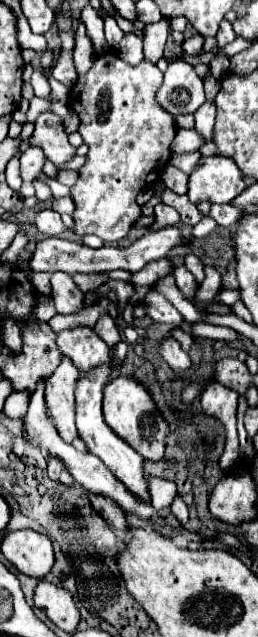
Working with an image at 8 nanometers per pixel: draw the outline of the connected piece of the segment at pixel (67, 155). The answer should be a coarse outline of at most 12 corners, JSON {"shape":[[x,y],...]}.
{"shape":[[38,116],[32,144],[62,168],[76,154],[62,118]]}

